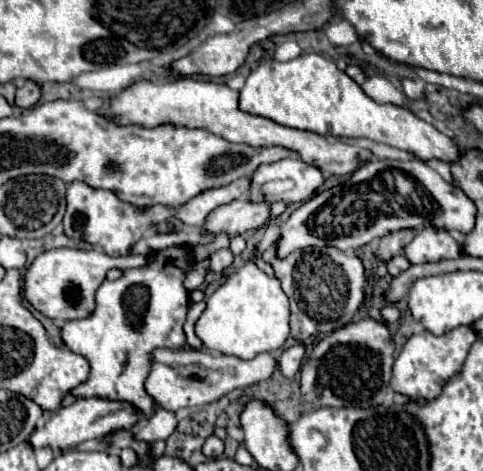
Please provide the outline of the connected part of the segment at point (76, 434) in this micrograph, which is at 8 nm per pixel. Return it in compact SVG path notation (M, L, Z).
M99 397L77 399L73 405L57 409L43 427L35 427L35 431L29 435L29 445L33 449L47 447L53 453L57 453L63 449L71 449L71 447L75 447L87 439L105 437L107 433L111 433L115 429L131 429L141 419L143 419L143 415L135 407L131 407L129 403L109 401L109 399L99 399Z

